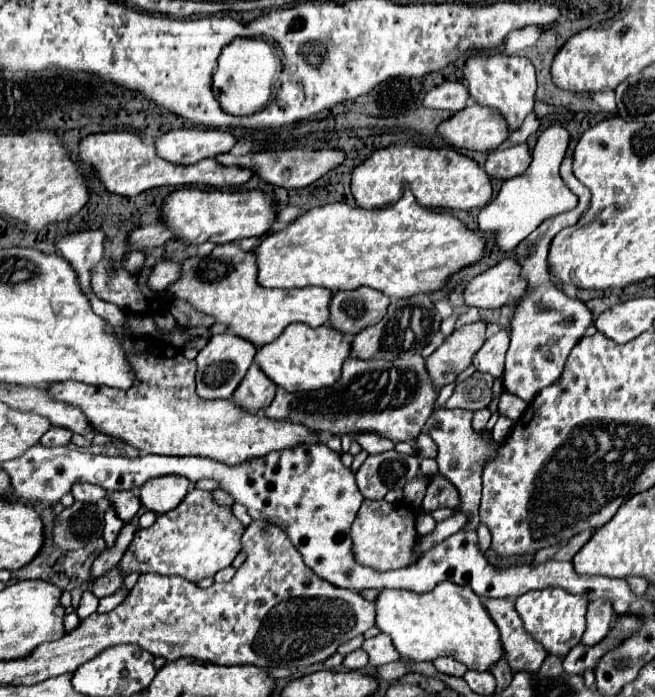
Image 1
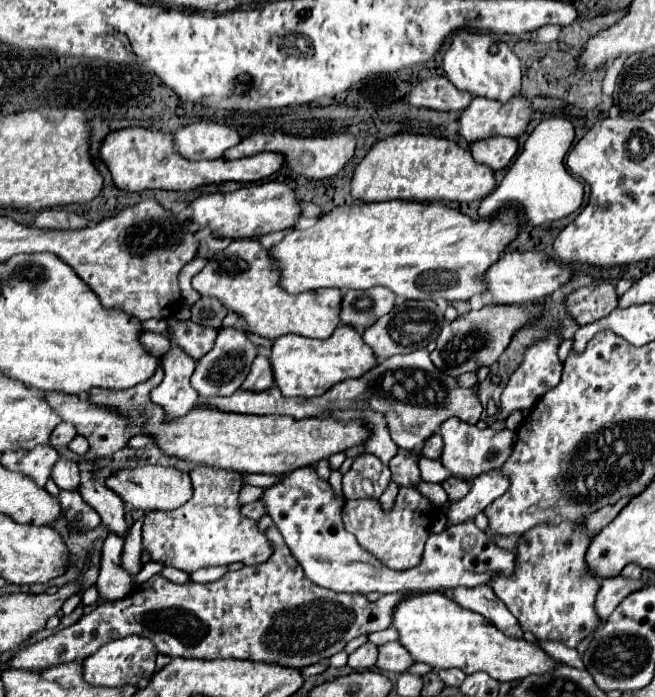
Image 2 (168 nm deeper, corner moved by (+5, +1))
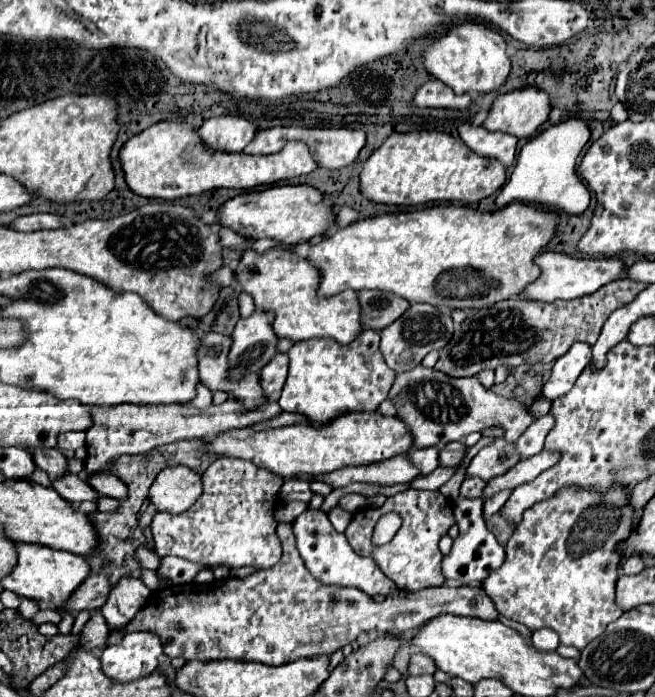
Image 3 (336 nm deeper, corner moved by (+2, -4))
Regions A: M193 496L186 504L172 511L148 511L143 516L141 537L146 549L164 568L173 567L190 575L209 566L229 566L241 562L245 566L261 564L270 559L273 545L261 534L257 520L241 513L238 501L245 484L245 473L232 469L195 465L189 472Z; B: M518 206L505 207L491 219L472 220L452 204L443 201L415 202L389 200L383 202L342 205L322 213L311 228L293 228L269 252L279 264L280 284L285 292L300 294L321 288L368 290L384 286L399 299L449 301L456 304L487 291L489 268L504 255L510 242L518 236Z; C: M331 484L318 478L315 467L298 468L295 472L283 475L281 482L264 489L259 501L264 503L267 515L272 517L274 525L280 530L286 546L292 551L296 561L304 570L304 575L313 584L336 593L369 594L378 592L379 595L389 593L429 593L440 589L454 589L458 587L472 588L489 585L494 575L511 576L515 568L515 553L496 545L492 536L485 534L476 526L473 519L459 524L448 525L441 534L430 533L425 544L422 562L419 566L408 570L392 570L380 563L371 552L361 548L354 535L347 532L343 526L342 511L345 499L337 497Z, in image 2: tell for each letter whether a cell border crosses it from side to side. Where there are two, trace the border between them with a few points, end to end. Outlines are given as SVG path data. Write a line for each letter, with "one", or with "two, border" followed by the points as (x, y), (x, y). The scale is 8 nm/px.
A: one
B: one
C: one

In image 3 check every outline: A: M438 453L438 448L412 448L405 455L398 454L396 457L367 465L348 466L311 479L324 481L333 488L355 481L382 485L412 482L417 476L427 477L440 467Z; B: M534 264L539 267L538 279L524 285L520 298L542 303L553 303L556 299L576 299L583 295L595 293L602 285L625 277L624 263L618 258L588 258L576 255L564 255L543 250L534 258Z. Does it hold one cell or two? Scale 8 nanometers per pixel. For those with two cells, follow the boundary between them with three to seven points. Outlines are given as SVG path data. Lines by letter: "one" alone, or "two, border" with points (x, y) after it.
A: two, border (405, 454), (406, 458), (418, 470), (419, 475)
B: one

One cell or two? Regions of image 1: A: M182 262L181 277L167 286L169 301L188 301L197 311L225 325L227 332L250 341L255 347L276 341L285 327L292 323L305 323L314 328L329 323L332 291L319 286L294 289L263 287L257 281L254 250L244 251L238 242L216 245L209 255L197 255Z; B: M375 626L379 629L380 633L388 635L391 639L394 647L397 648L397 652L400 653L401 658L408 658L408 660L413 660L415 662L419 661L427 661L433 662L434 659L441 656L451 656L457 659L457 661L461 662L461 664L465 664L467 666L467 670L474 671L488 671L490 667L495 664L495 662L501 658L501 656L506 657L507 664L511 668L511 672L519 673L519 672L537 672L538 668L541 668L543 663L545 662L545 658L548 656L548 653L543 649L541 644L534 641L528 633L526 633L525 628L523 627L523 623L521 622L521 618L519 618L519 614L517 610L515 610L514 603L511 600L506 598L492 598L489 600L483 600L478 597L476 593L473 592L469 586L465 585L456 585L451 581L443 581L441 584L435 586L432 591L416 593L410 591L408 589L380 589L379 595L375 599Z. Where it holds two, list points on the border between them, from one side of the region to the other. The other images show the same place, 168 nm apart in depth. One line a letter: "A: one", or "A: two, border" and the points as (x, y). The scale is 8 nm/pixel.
A: one
B: two, border (483, 600), (484, 608), (498, 629), (499, 642), (503, 654)

